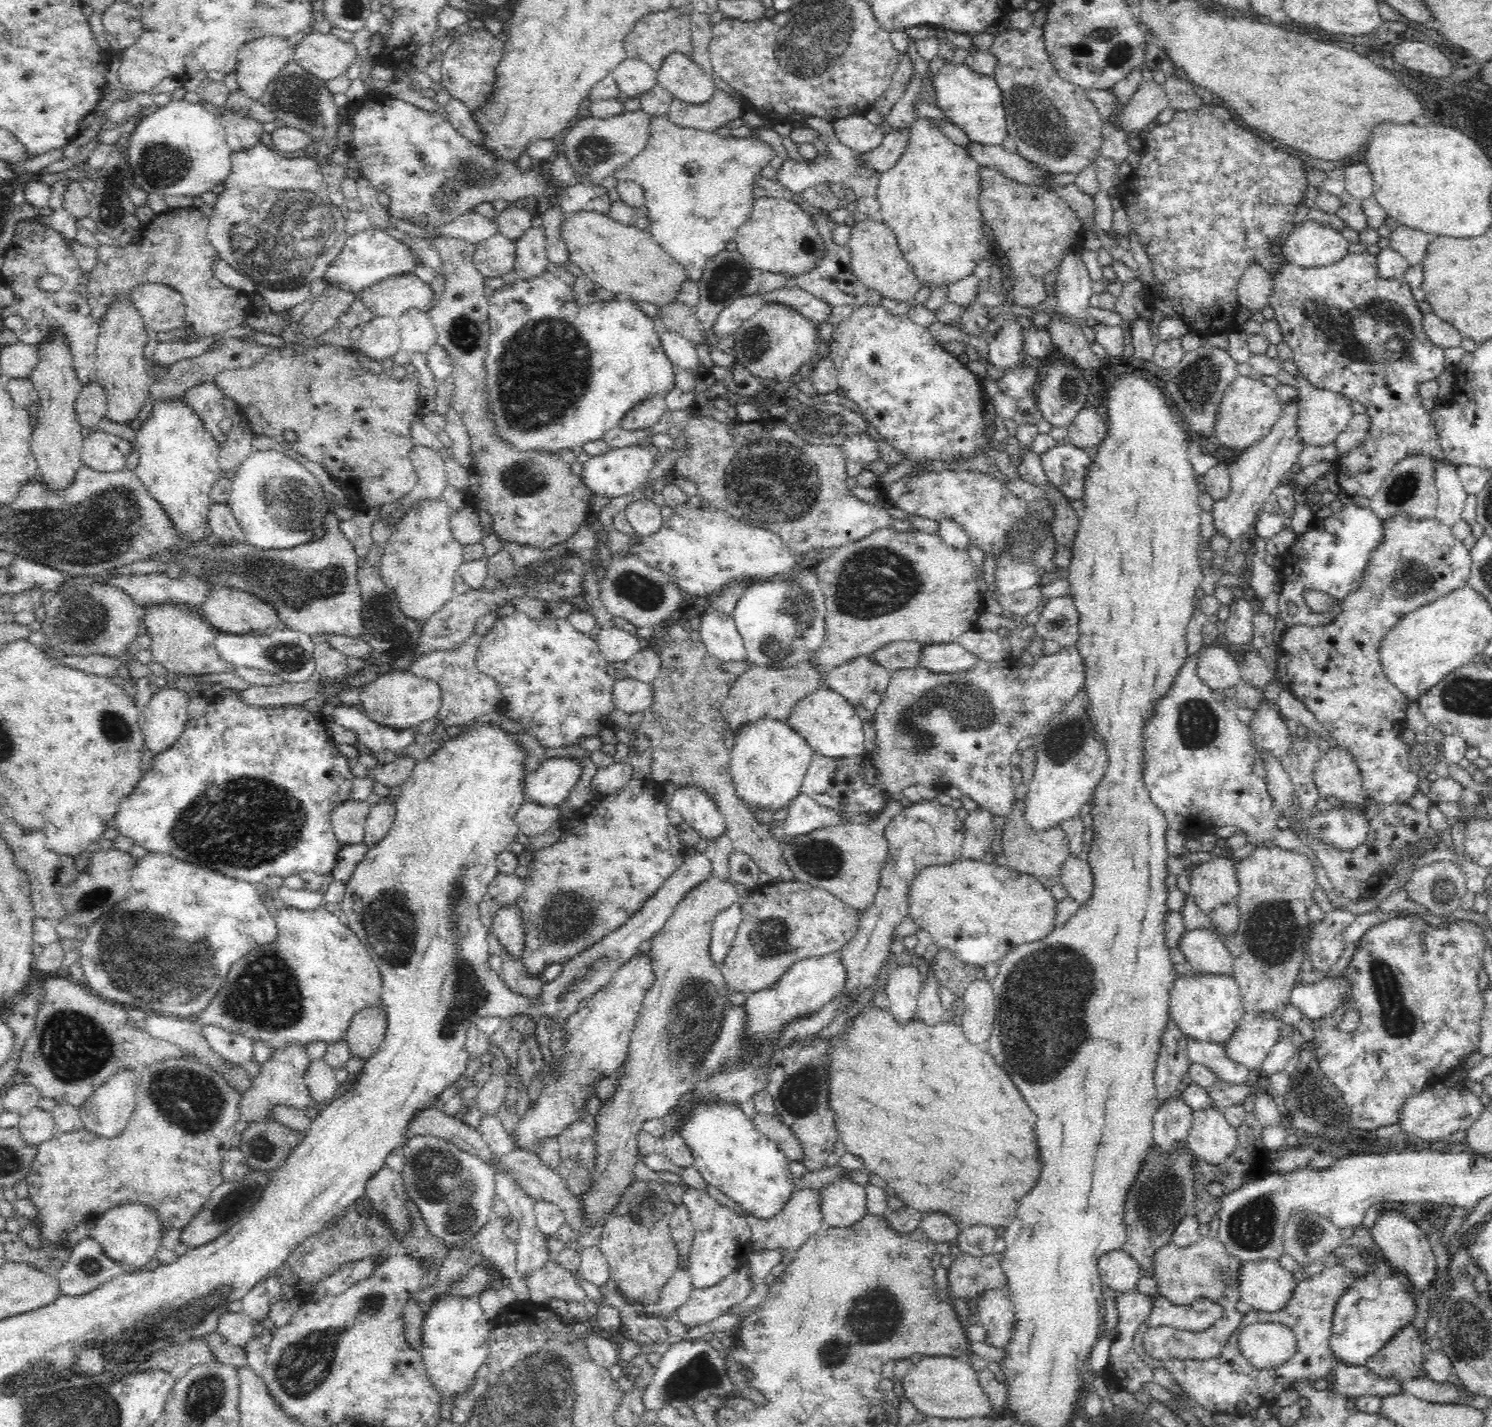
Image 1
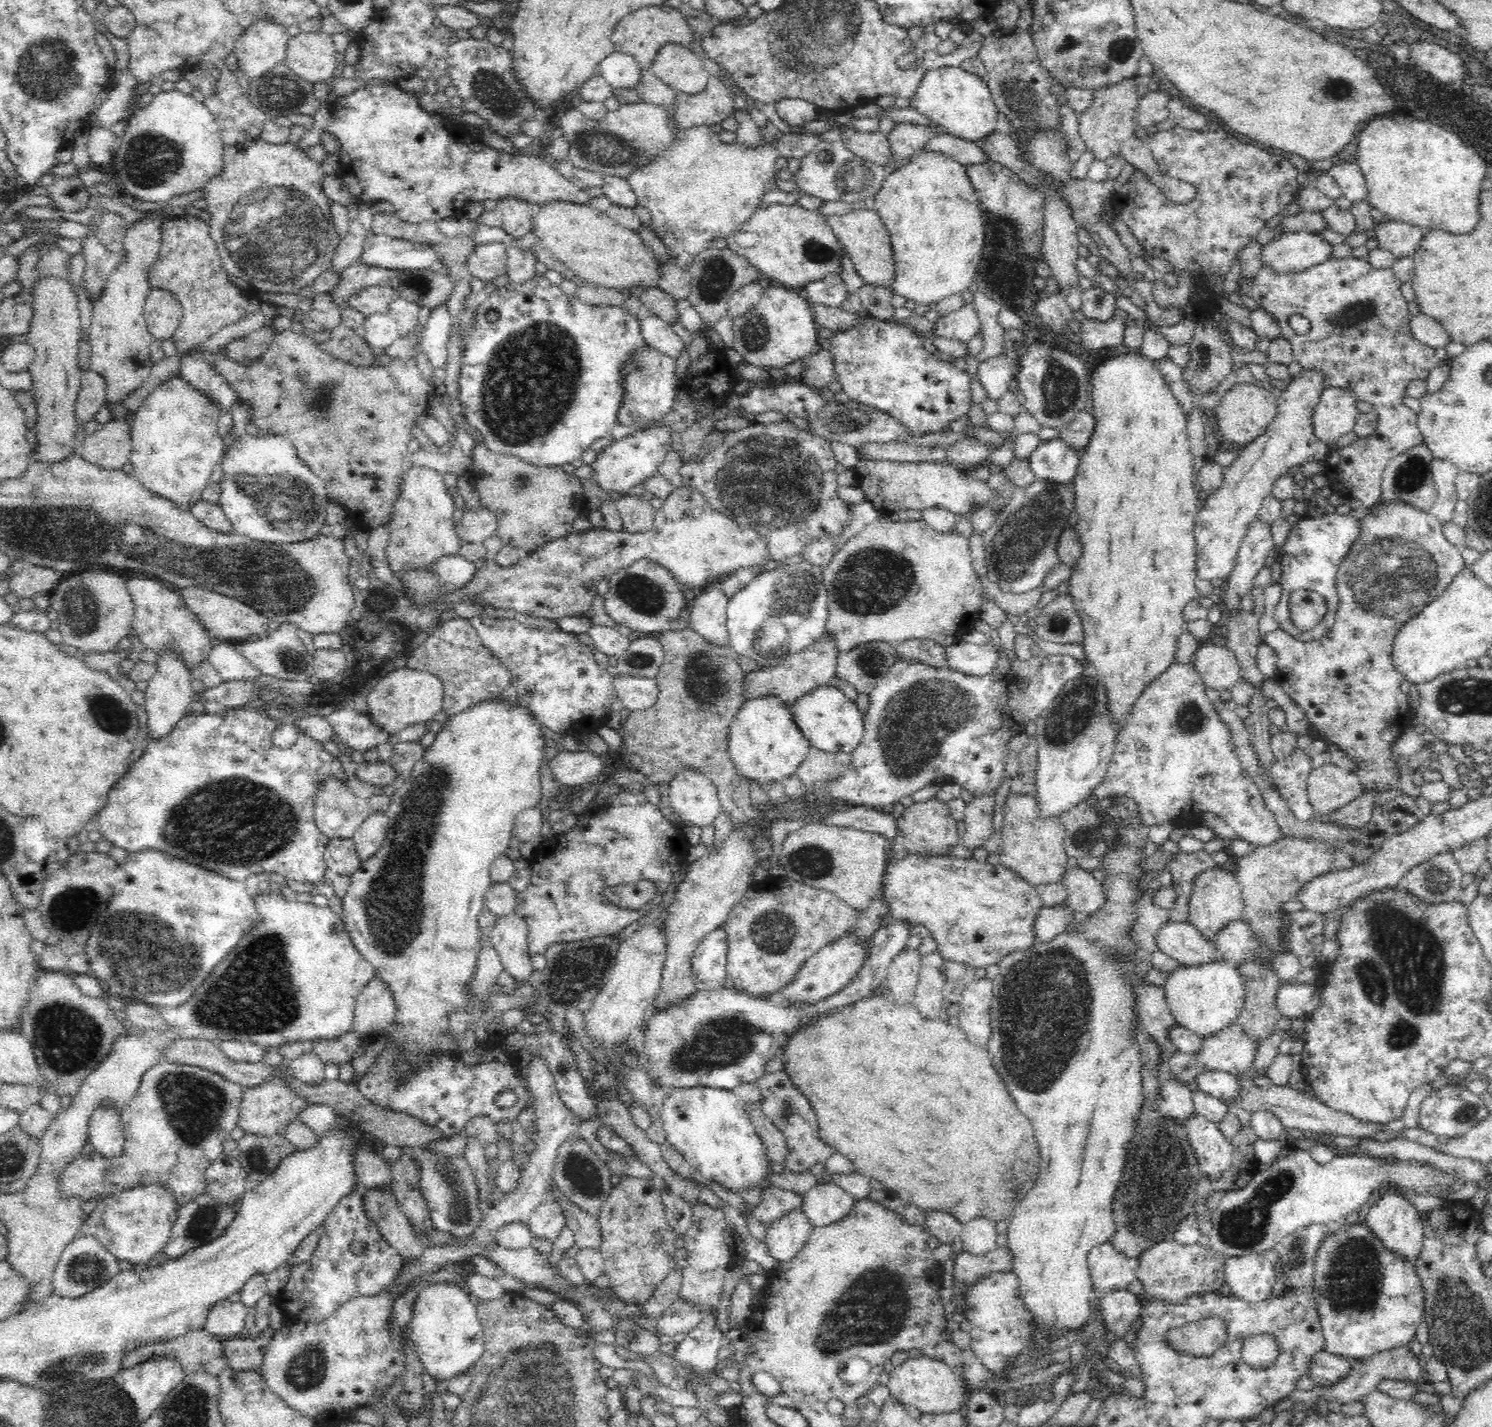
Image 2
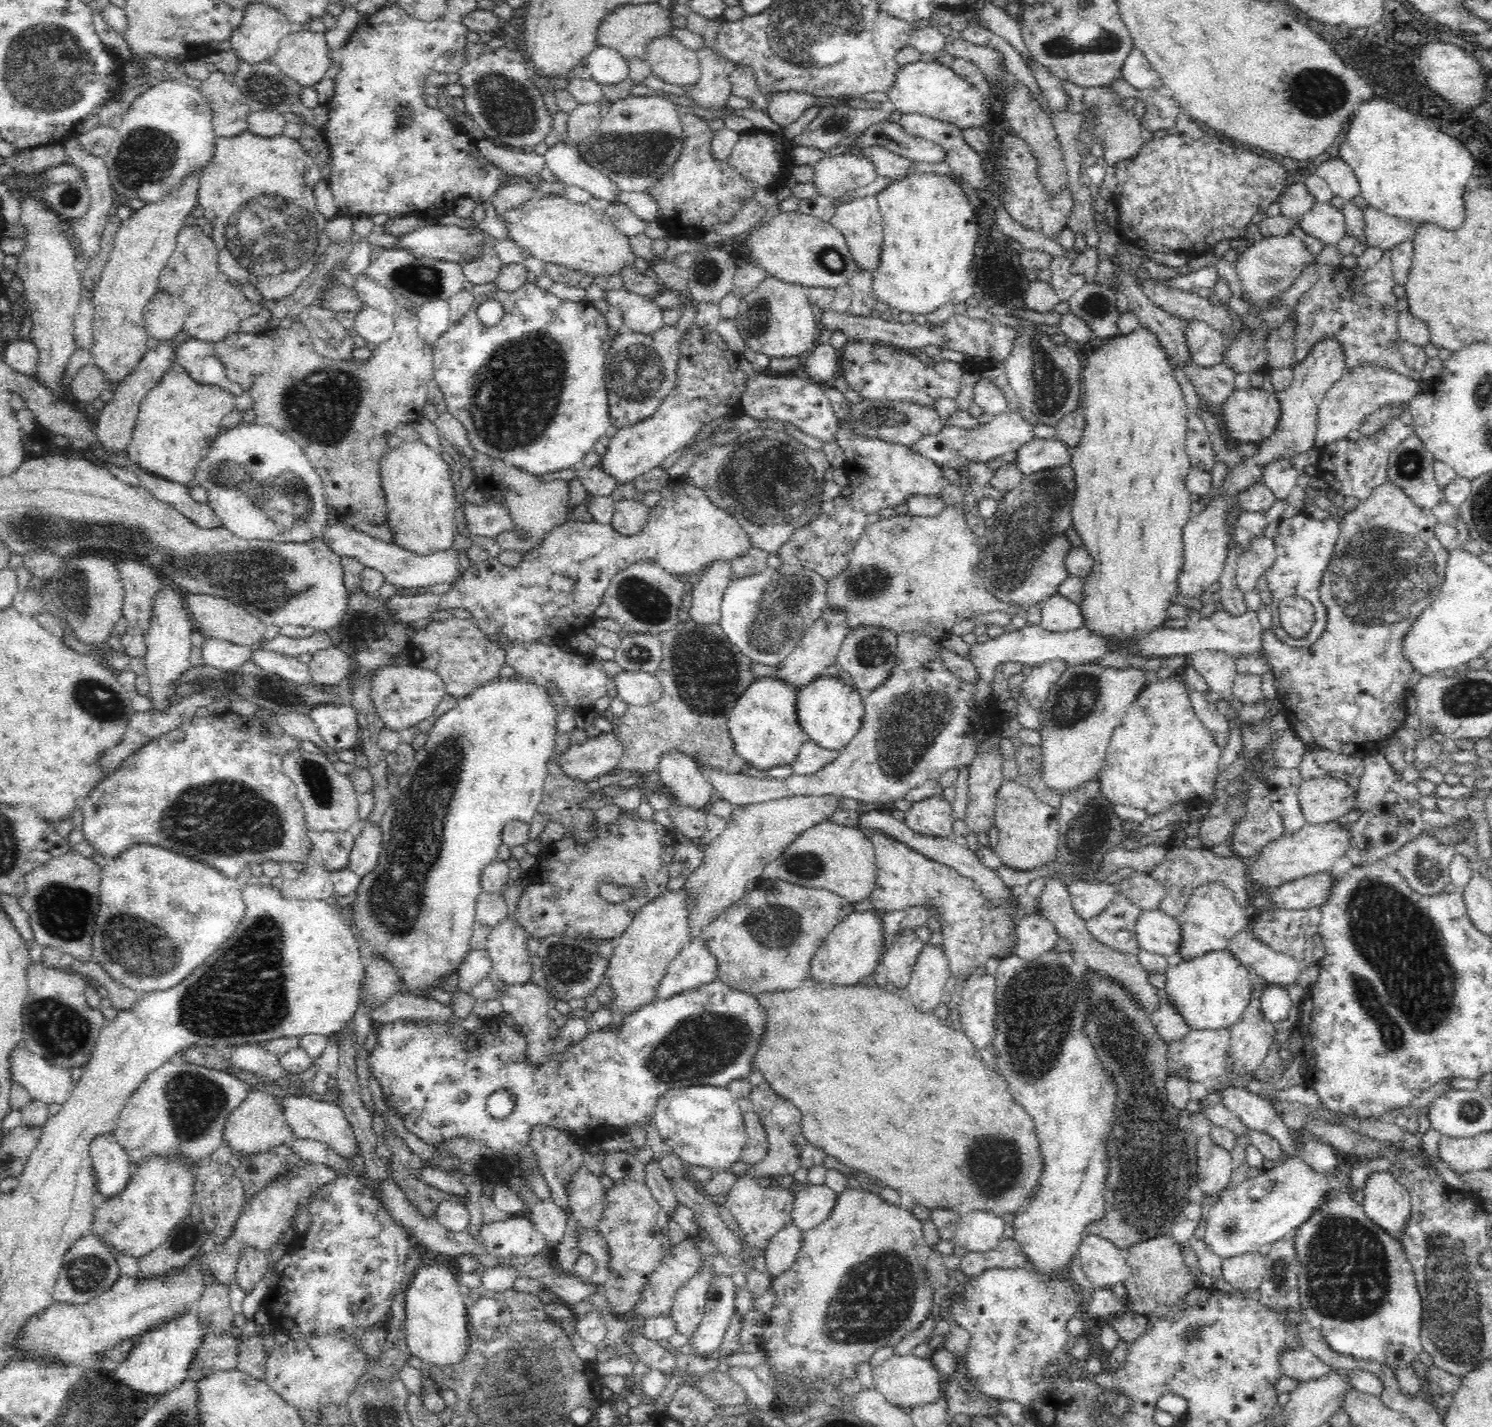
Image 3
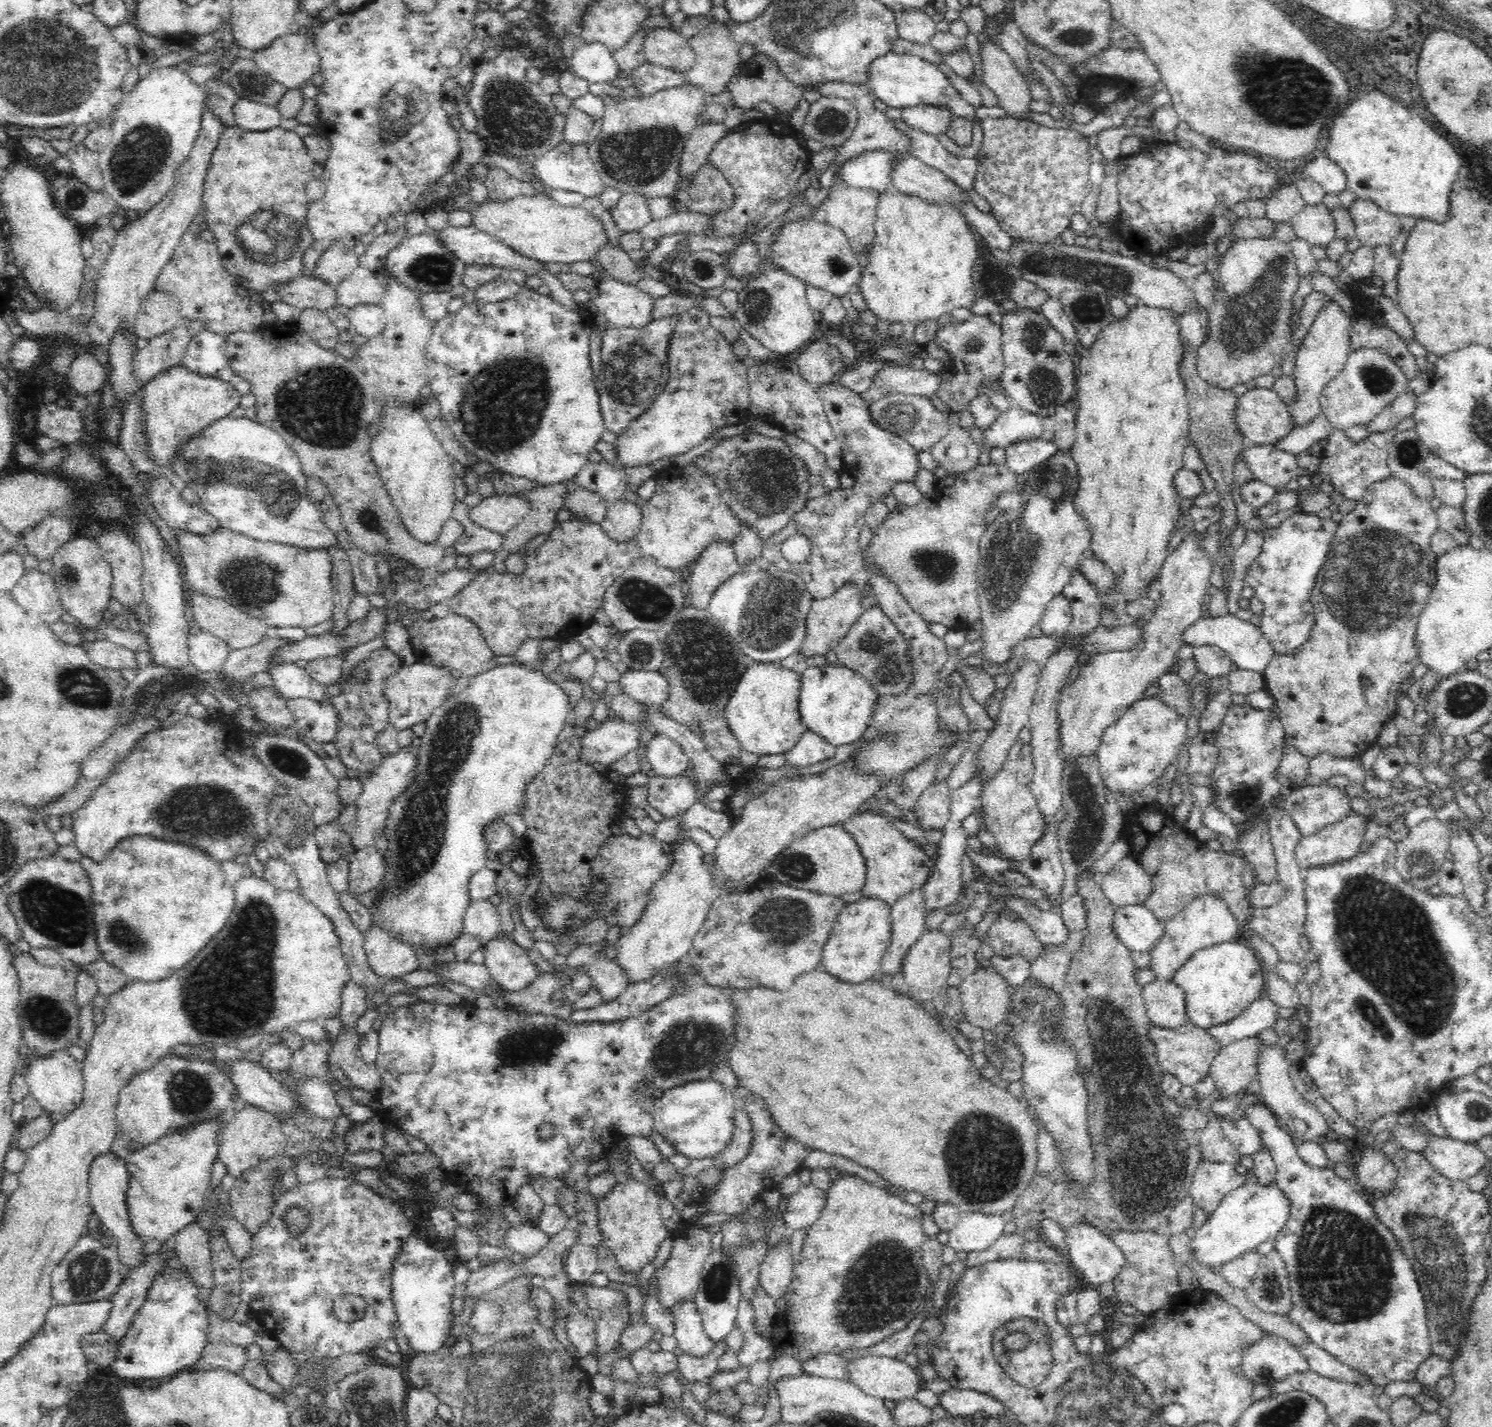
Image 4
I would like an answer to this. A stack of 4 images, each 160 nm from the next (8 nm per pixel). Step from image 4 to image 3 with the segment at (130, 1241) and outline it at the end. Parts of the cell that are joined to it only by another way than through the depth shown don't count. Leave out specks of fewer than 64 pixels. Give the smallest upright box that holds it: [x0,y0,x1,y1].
[91,1131,134,1199]

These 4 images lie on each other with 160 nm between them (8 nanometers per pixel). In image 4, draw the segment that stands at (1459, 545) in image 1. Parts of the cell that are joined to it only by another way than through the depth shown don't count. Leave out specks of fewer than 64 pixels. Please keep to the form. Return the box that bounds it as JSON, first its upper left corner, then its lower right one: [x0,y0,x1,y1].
[1264,477,1438,758]

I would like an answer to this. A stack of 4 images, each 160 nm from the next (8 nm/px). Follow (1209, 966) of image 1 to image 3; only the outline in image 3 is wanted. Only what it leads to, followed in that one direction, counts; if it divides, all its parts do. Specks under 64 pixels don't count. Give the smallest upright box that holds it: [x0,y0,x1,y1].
[1137,909,1183,956]

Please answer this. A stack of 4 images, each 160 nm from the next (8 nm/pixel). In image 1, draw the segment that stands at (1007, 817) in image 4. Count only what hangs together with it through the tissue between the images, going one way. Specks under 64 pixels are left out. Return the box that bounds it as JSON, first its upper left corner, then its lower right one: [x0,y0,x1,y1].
[999,800,1071,889]

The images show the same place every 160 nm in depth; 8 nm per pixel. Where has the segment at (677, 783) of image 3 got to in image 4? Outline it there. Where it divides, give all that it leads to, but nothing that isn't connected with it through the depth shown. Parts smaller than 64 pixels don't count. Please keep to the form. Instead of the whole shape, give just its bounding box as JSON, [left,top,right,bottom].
[646,733,689,778]

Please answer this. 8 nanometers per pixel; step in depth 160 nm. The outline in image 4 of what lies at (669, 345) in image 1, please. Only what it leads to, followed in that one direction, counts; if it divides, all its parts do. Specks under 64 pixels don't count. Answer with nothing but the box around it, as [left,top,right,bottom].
[590,278,654,331]

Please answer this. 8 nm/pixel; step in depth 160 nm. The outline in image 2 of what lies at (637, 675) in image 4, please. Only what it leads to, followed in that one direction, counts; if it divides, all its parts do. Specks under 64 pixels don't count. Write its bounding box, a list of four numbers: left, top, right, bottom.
[613,674,659,711]

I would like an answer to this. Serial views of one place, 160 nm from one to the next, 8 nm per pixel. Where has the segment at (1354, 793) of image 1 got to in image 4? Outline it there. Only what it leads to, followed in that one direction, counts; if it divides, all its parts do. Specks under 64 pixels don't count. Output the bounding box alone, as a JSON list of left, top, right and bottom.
[1286,785,1351,836]

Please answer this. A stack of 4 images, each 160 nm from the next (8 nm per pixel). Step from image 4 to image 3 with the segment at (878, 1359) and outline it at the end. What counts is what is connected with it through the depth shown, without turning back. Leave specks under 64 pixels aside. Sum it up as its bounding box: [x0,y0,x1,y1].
[874,1354,945,1407]

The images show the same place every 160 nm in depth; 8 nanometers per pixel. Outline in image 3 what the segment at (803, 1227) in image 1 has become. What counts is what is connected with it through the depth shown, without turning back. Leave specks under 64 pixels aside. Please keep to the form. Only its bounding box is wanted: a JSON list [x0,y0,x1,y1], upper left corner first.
[764,1220,805,1280]

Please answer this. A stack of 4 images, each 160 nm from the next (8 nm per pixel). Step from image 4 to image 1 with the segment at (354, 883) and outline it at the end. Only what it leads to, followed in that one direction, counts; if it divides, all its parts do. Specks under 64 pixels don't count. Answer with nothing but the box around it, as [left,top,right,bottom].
[364,797,396,846]

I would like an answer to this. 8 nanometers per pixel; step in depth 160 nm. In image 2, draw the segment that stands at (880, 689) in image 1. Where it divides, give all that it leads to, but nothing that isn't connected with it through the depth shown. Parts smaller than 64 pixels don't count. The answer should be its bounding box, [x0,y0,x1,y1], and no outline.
[835,642,897,696]

